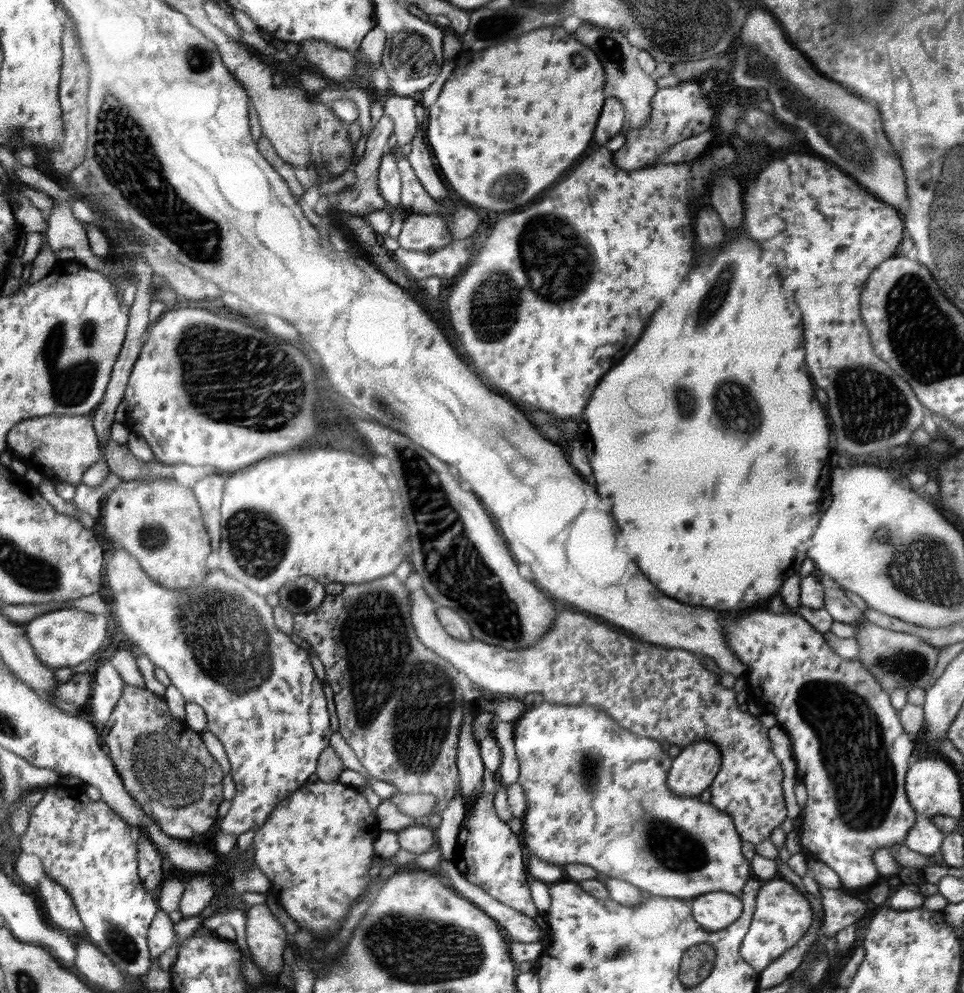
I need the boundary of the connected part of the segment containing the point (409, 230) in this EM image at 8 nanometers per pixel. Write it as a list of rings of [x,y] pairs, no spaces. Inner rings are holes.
[[[441,212],[435,214],[409,213],[397,238],[406,250],[438,250],[453,240],[447,227],[447,220]]]

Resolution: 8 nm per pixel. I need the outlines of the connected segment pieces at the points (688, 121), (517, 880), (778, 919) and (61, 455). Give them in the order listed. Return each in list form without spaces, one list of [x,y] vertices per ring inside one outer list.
[[[681,81],[674,88],[659,88],[650,101],[651,119],[641,129],[625,130],[624,146],[613,152],[615,165],[627,171],[650,171],[651,164],[655,164],[671,146],[710,129],[715,111],[709,94],[703,94],[695,81]]]
[[[484,788],[480,790],[472,809],[466,811],[452,861],[468,882],[479,886],[489,896],[498,900],[498,903],[533,919],[539,916],[530,890],[526,849],[520,844],[517,835],[511,832],[510,826],[496,814],[494,797],[488,795]]]
[[[782,876],[764,881],[756,895],[751,925],[739,948],[742,958],[757,972],[762,972],[771,962],[777,960],[792,948],[811,927],[814,910],[808,899],[795,885]]]
[[[91,415],[24,419],[9,431],[6,447],[12,456],[24,460],[29,469],[40,471],[43,477],[50,480],[70,483],[75,487],[82,482],[84,471],[102,454]]]

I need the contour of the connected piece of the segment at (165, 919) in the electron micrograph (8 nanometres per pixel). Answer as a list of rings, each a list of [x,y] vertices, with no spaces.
[[[158,910],[147,932],[151,965],[152,962],[159,959],[159,956],[163,952],[166,952],[166,950],[177,942],[177,936],[173,925],[183,918],[184,916],[179,911],[168,916],[162,910]]]

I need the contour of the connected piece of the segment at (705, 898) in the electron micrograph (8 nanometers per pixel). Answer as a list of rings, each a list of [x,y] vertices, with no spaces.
[[[708,892],[688,901],[694,920],[707,931],[726,928],[743,912],[741,898],[727,892]]]

